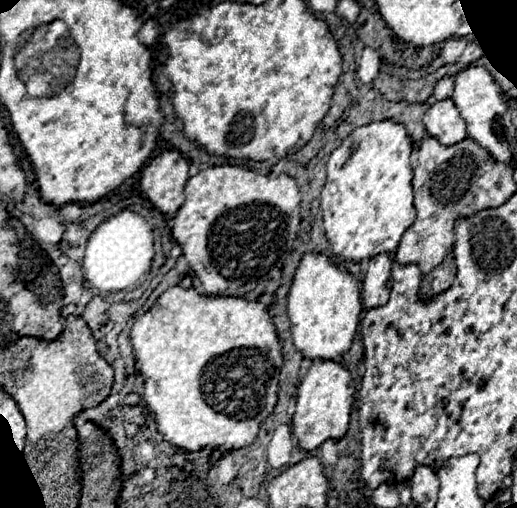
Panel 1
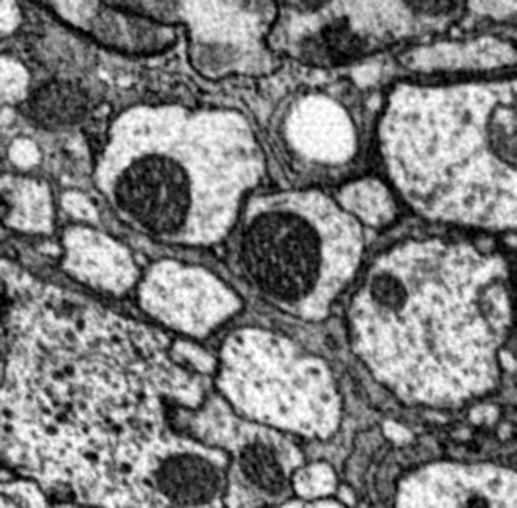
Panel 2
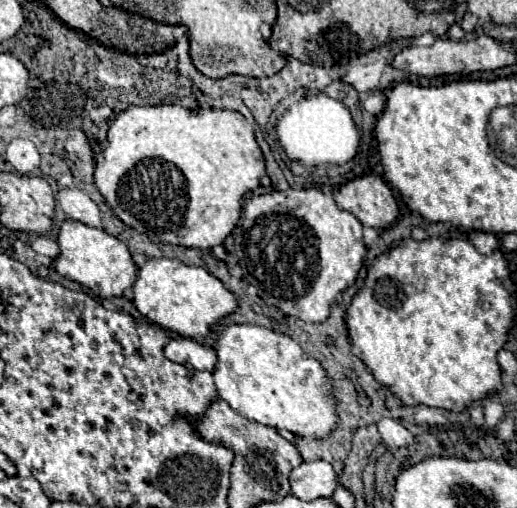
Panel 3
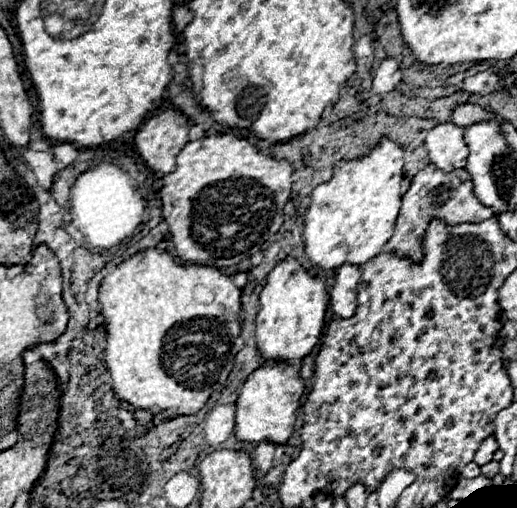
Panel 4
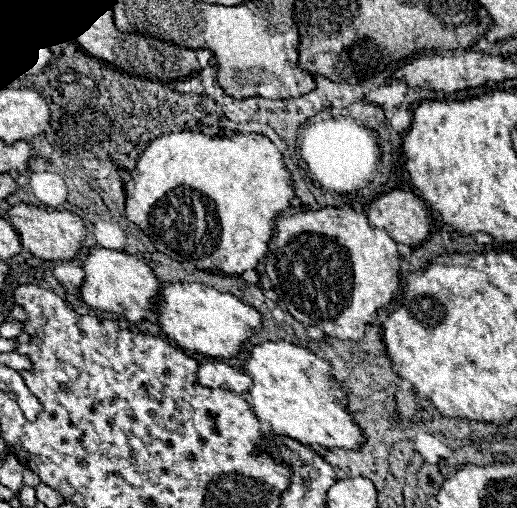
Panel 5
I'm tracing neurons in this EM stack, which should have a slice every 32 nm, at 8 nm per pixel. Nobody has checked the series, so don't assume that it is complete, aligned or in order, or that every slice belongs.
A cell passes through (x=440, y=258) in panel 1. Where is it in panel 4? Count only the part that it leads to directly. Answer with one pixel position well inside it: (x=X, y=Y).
(x=433, y=193)

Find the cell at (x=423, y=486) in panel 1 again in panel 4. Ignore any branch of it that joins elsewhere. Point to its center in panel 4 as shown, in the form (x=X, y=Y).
(x=355, y=498)

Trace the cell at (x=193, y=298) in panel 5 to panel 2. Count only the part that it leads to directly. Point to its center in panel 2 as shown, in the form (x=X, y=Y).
(x=192, y=300)

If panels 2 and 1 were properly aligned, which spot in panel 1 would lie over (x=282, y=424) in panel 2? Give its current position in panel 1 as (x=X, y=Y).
(x=405, y=177)

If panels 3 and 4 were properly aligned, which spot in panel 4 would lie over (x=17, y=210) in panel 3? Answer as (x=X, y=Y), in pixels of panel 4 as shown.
(x=235, y=484)

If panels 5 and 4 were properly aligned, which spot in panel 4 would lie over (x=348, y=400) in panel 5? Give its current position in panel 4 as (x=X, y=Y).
(x=351, y=167)

